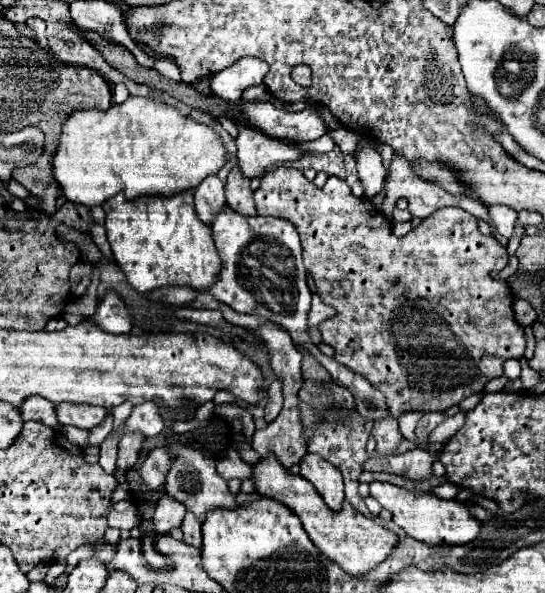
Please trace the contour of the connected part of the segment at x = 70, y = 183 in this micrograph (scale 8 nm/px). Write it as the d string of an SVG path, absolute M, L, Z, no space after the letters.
M128 97L120 105L112 105L106 111L82 109L74 111L72 117L62 125L62 135L52 159L54 179L62 189L62 195L86 207L102 205L106 199L128 189L128 199L142 195L176 195L194 191L208 175L216 175L226 163L226 149L218 133L212 127L180 115L172 105L154 101L150 97Z

